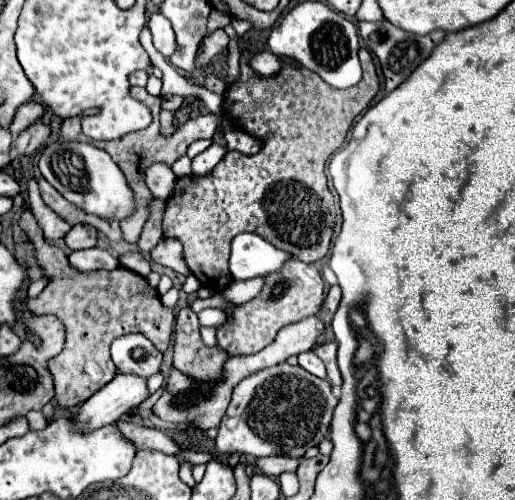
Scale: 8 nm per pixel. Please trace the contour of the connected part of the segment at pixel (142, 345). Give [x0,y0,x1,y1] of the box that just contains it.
[111,335,163,379]

